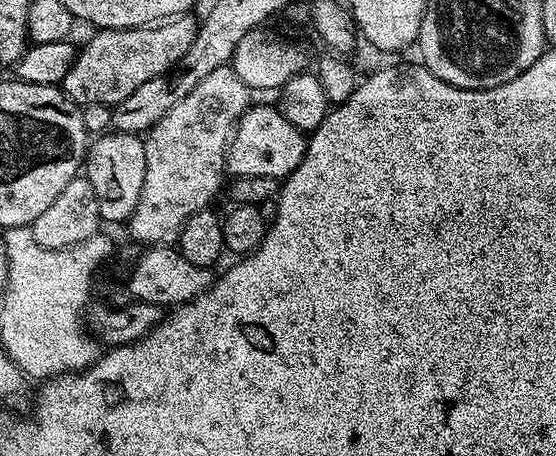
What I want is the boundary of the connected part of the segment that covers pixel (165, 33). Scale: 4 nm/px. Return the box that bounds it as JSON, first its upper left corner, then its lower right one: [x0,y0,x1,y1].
[62,16,197,108]

